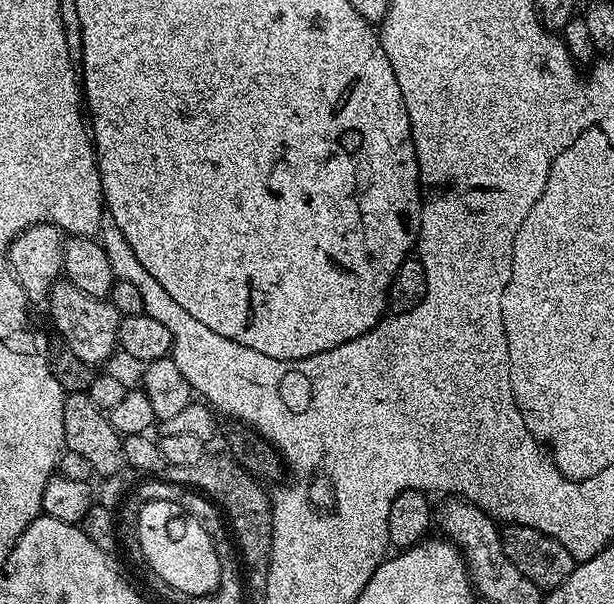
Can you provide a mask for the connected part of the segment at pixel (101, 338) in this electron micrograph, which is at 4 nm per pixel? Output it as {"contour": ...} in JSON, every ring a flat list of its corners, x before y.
{"contour":[[56,281,51,286,51,294,45,300,45,307,51,310,51,323,63,338,62,346,77,357,81,357,81,361,98,365,117,351,121,316,110,298,89,297,89,293,81,293,77,285]]}

